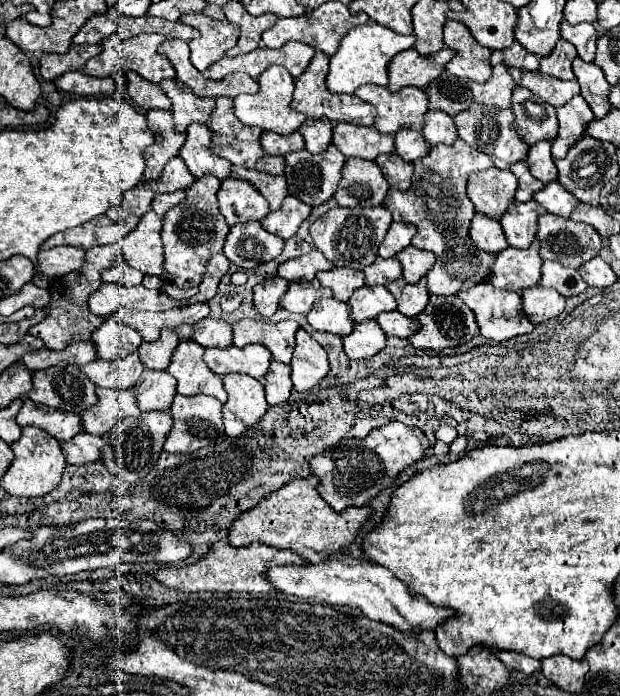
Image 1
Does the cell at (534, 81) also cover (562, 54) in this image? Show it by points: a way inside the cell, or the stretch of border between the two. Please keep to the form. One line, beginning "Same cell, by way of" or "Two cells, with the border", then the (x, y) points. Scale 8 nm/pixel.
Two cells, with the border (539, 71), (542, 74), (547, 74), (548, 76), (559, 78), (560, 80), (570, 81), (575, 79)

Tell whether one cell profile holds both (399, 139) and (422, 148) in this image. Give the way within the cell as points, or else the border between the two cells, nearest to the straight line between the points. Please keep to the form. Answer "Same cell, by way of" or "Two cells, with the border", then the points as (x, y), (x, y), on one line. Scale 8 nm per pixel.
Same cell, by way of (400, 140)

